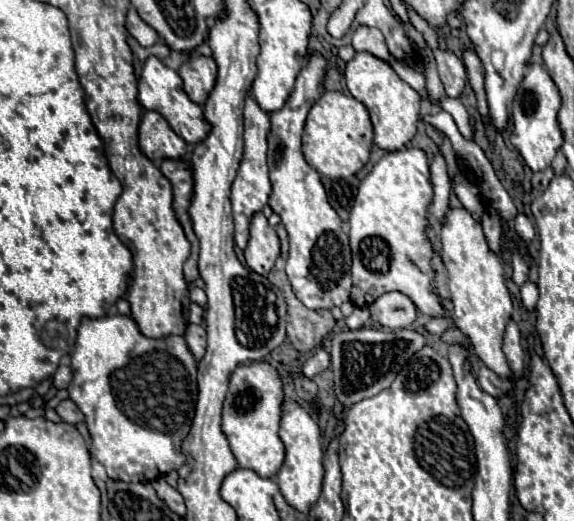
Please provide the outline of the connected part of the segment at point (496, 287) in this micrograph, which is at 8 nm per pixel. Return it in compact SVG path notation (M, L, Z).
M465 208L449 210L447 222L443 224L439 238L443 246L443 262L449 274L451 300L455 304L453 324L469 338L475 354L489 370L493 370L499 378L511 378L513 372L501 350L501 342L503 342L505 320L509 320L513 304L511 304L511 294L505 288L501 276L499 258L487 248L481 224L473 222L473 218L469 218L469 212Z

